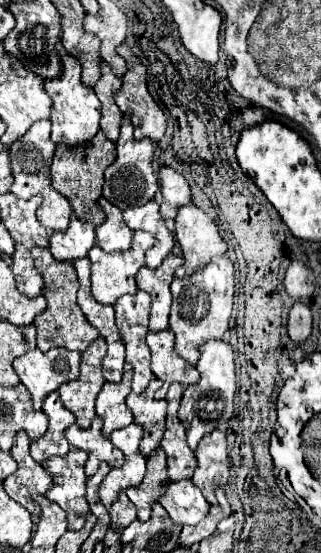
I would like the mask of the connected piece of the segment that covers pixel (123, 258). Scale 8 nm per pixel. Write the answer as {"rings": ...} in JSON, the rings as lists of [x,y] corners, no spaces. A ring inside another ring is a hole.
{"rings":[[[137,230],[133,234],[133,244],[125,252],[103,252],[99,246],[93,246],[89,252],[91,258],[91,294],[101,304],[115,304],[115,300],[123,294],[137,292],[135,274],[141,266],[145,266],[145,252],[153,246],[153,236],[149,232]]]}

